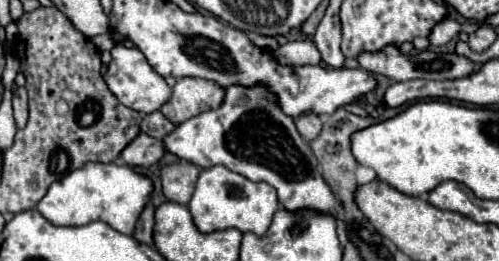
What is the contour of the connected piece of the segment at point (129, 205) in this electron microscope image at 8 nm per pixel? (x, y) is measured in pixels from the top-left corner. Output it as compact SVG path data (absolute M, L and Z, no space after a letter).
M87 163L79 171L55 181L37 203L37 211L53 225L81 227L91 221L103 221L123 235L133 235L137 219L149 203L151 189L153 183L147 177L137 175L123 163Z

